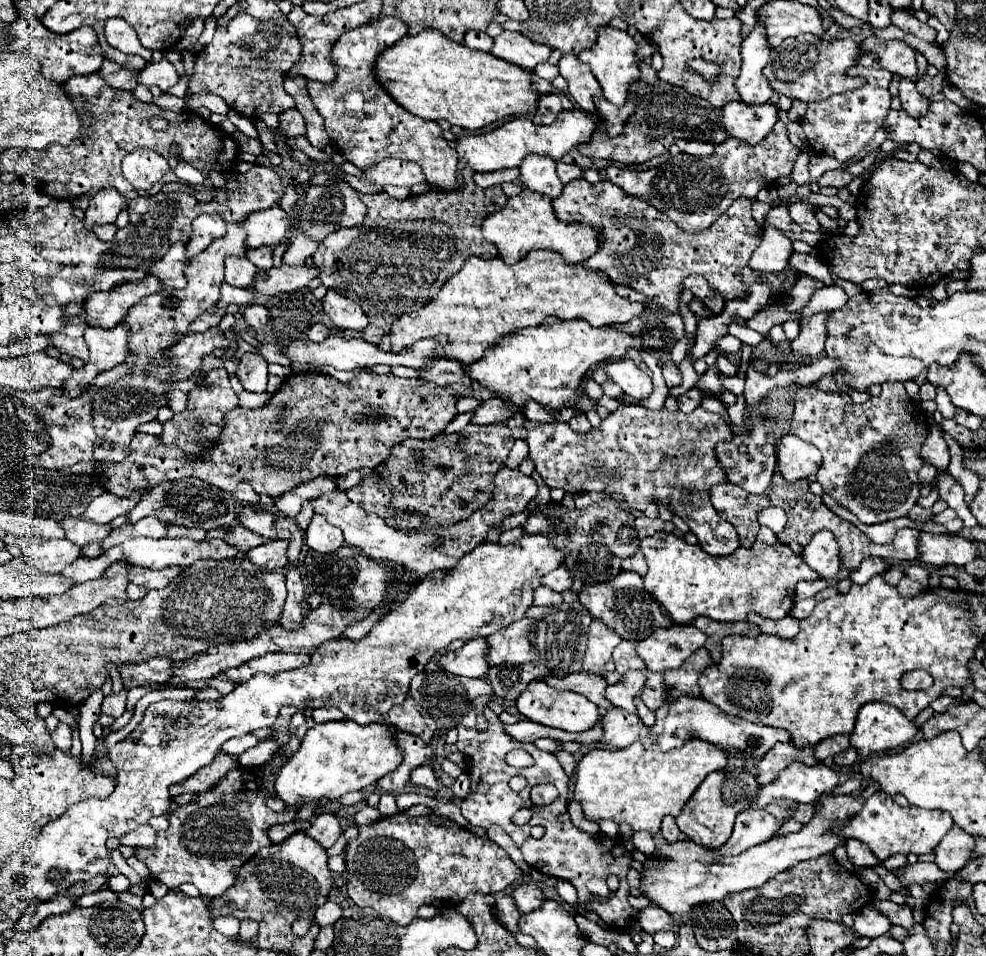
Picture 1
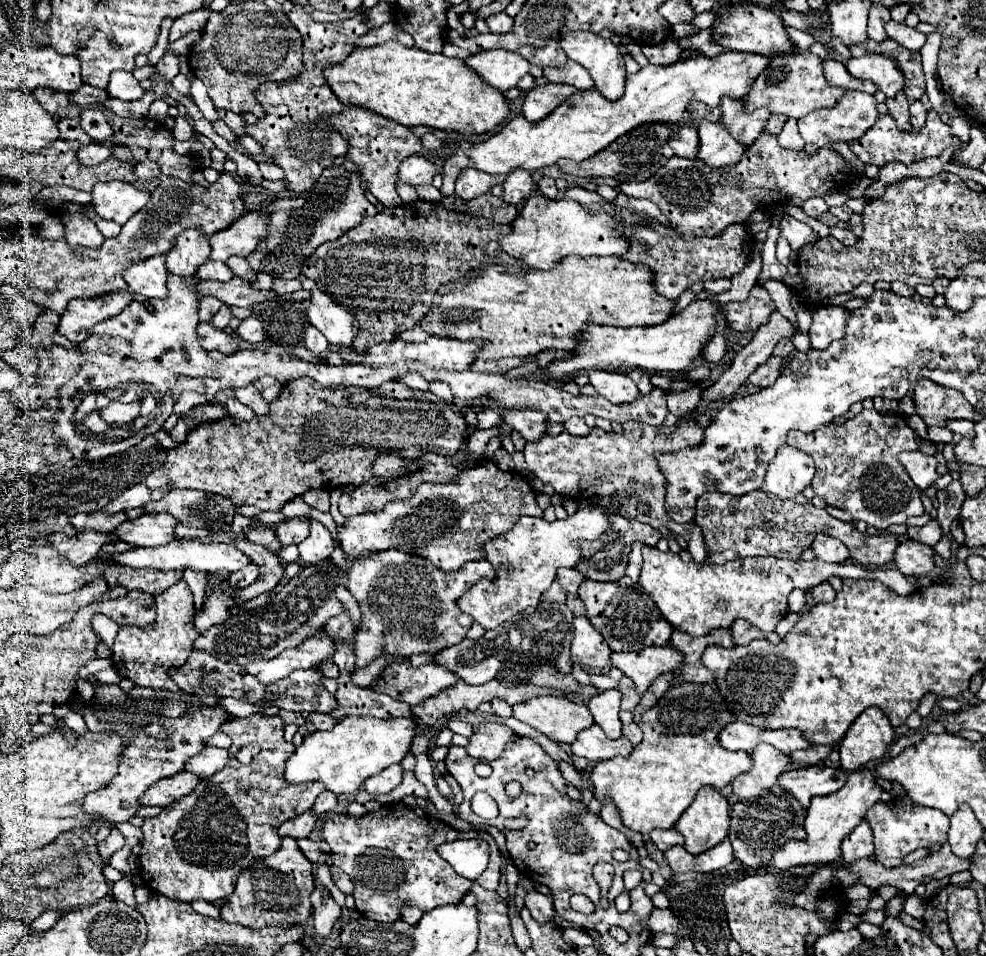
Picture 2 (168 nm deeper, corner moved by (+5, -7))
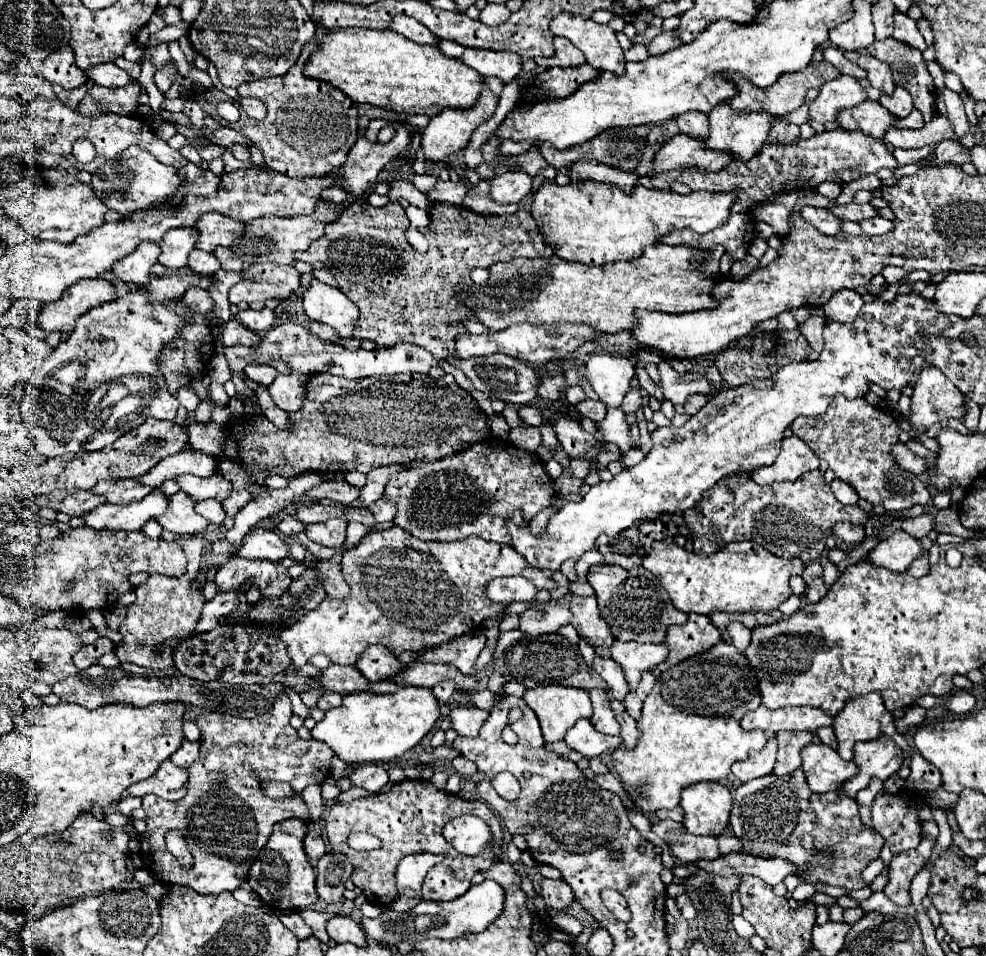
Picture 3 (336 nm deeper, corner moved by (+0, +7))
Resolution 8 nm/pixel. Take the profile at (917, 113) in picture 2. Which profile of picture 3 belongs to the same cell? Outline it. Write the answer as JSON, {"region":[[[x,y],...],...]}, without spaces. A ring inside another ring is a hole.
{"region":[[[914,108],[910,116],[900,118],[900,124],[896,124],[896,128],[912,128],[912,130],[918,130],[918,128],[922,128],[924,124],[926,124],[926,122],[924,122],[924,118],[922,118],[922,112]]]}

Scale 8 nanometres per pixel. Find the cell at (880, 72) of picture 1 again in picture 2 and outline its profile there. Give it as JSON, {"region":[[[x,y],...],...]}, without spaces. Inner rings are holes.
{"region":[[[825,58],[823,60],[823,74],[825,74],[825,80],[831,86],[841,86],[845,90],[861,90],[861,92],[867,92],[867,94],[875,94],[877,92],[877,86],[873,86],[871,82],[857,80],[857,78],[849,76],[845,64],[839,62],[839,60]]]}

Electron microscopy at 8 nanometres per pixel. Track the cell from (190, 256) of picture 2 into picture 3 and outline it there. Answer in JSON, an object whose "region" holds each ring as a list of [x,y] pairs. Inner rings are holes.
{"region":[[[194,228],[168,230],[164,234],[164,238],[160,240],[162,254],[160,254],[158,262],[168,268],[184,268],[186,258],[190,254],[190,250],[196,246],[196,242],[198,242],[198,230],[194,230]]]}

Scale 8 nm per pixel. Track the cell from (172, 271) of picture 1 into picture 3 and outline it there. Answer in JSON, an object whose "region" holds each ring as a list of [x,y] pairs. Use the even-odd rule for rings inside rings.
{"region":[[[142,242],[132,254],[128,254],[126,258],[118,260],[112,266],[112,272],[128,282],[128,284],[140,284],[144,286],[150,280],[150,268],[158,262],[158,254],[160,254],[160,246],[154,242]]]}

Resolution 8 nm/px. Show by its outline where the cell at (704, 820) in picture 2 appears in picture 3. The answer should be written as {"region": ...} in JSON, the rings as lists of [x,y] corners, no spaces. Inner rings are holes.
{"region":[[[698,782],[682,790],[684,826],[690,834],[720,836],[730,820],[732,796],[720,782]]]}

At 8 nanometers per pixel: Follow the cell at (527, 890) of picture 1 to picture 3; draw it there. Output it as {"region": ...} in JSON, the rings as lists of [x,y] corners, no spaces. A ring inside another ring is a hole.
{"region":[[[548,878],[540,880],[540,896],[548,908],[558,912],[570,906],[570,902],[574,900],[574,894],[564,880],[548,880]]]}

